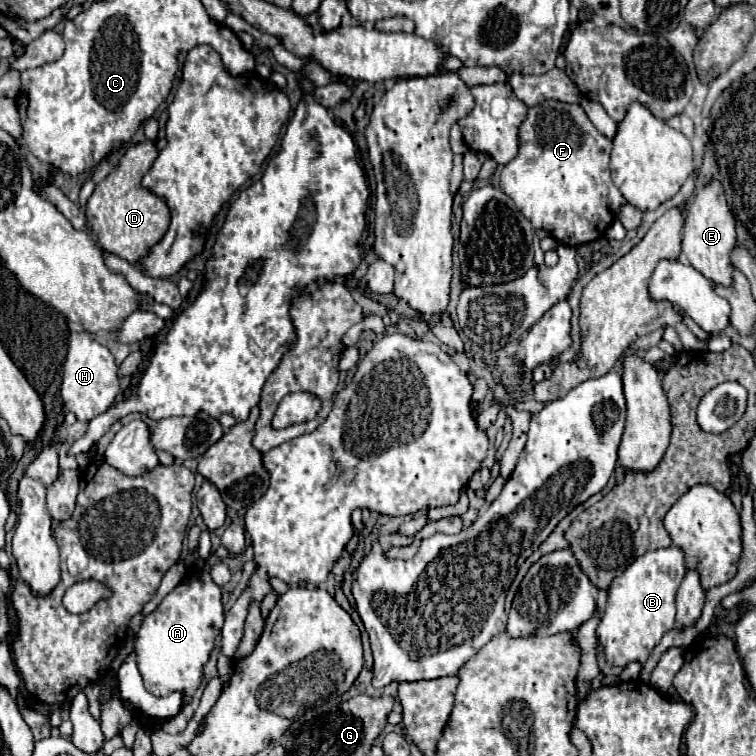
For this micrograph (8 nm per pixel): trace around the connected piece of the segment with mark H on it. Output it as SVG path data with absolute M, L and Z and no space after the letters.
M71 332L69 336L69 350L63 364L63 384L61 384L61 396L65 406L75 412L79 420L89 422L91 418L107 412L107 408L113 406L117 400L117 394L121 392L119 378L117 378L117 364L111 356L111 352L95 342L89 332Z

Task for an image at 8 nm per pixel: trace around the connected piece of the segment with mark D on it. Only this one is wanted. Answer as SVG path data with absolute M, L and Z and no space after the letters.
M145 140L137 146L131 146L119 160L119 166L95 186L95 192L85 206L87 228L95 236L97 244L105 252L111 252L131 264L139 264L141 256L145 256L147 250L153 248L169 228L169 208L165 202L149 190L141 188L141 178L151 168L155 158L155 142Z

